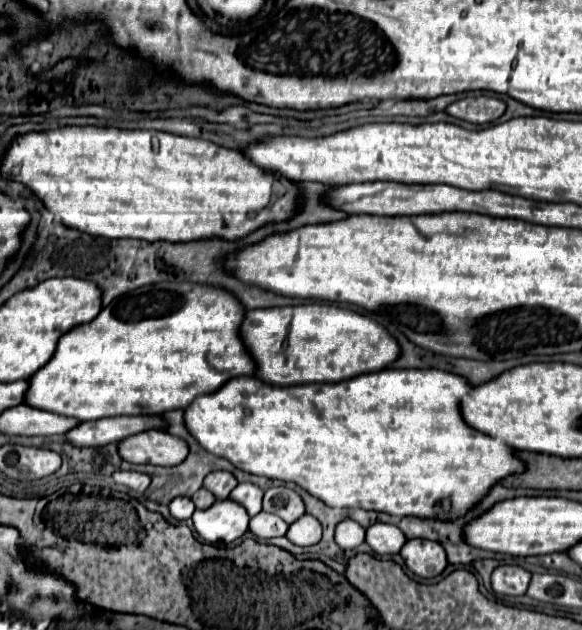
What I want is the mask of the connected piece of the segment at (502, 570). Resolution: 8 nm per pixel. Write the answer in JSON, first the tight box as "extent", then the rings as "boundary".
{"extent":[491,564,531,596],"boundary":[[[503,564],[493,570],[491,588],[497,594],[521,596],[521,594],[525,594],[525,590],[529,586],[529,578],[531,578],[531,574],[525,568],[513,566],[513,564]]]}

